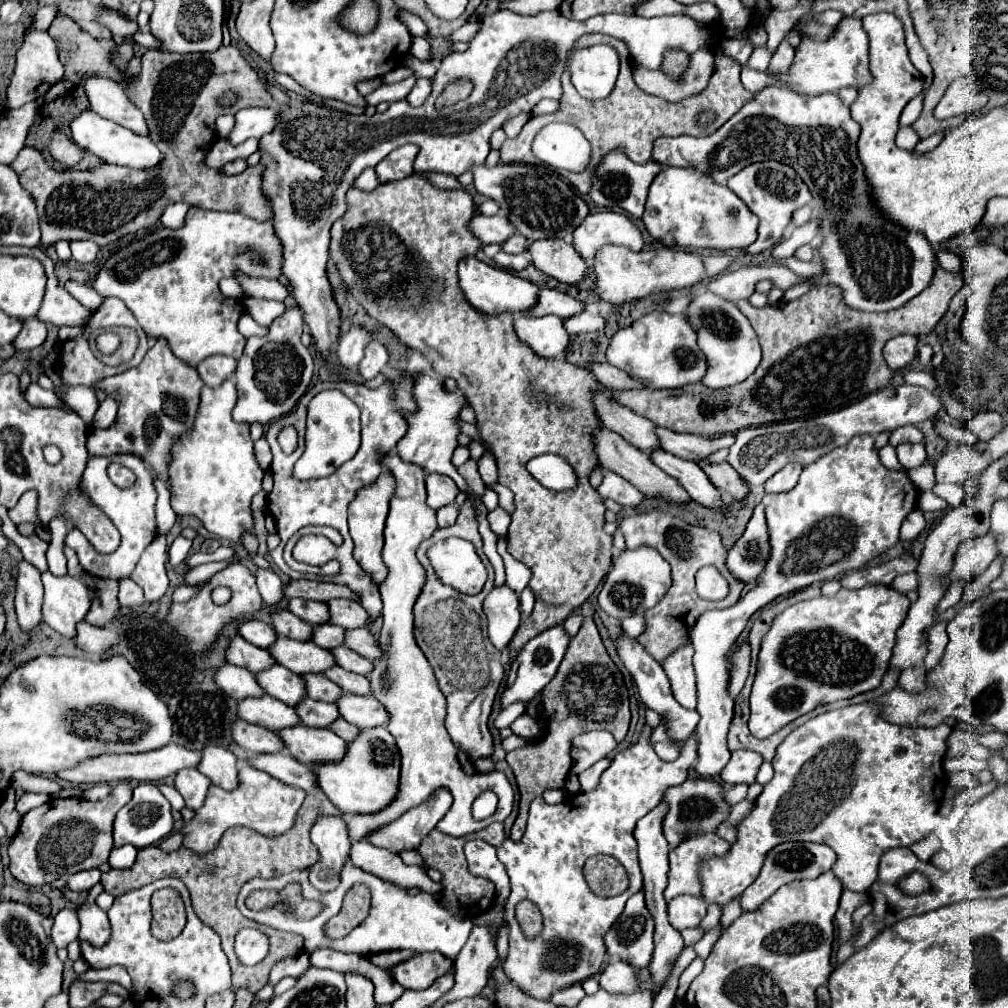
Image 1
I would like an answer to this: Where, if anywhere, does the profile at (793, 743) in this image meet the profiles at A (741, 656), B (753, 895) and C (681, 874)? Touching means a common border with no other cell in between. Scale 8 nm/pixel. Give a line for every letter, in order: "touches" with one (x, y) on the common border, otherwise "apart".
A: apart
B: touches (793, 841)
C: touches (706, 861)

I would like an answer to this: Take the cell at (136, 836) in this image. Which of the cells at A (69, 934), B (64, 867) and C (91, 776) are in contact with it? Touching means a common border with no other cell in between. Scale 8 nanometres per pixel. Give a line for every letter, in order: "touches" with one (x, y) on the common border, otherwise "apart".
A: apart
B: touches (115, 817)
C: touches (149, 781)

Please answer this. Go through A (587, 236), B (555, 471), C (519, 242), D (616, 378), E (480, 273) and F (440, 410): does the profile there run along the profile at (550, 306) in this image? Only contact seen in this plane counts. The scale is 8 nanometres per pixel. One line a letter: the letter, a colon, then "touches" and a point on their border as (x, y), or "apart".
A: apart
B: apart
C: apart
D: apart
E: touches (537, 300)
F: apart

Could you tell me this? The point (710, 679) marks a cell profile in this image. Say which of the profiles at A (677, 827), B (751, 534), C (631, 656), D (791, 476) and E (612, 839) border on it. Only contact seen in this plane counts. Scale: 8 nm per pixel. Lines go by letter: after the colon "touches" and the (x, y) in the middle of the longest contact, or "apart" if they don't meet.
A: touches (706, 777)
B: touches (767, 541)
C: touches (698, 720)
D: touches (789, 489)
E: touches (696, 748)

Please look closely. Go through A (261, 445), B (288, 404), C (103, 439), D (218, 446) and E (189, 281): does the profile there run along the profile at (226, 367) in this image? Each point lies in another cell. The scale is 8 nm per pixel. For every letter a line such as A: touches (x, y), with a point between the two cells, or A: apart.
A: apart
B: touches (235, 369)
C: touches (199, 377)
D: touches (219, 385)
E: touches (217, 354)

